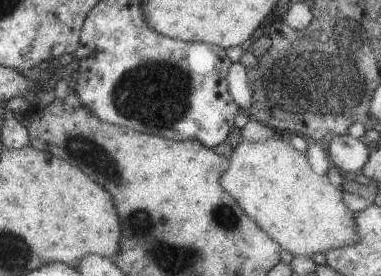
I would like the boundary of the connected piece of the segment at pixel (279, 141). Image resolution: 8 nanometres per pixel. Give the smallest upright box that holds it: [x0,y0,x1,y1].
[219,136,357,259]

